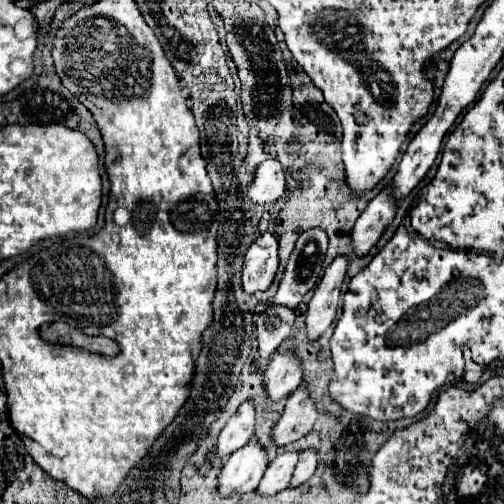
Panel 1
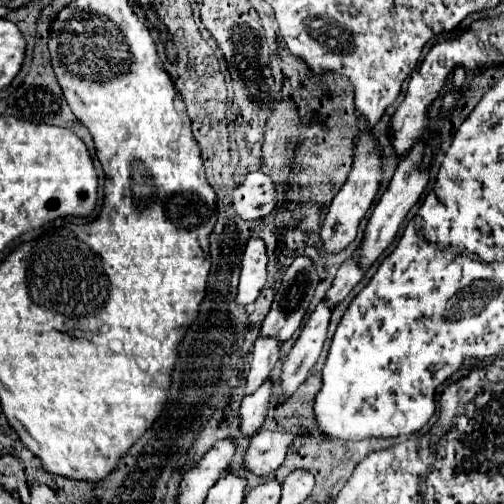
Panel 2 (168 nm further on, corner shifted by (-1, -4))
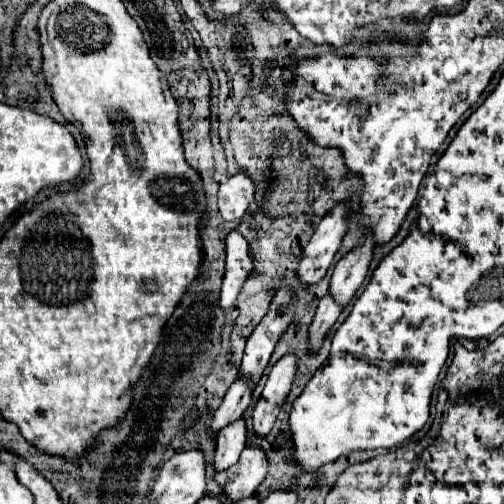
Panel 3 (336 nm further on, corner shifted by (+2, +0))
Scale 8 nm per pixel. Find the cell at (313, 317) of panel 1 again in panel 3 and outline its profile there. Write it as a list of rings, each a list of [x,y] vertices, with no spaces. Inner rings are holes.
[[[286,354],[272,366],[266,386],[264,386],[264,392],[254,408],[254,414],[252,414],[252,426],[258,436],[266,436],[272,430],[274,420],[276,420],[276,416],[278,416],[282,404],[286,402],[288,392],[294,384],[296,370],[298,370],[298,356],[296,354]]]

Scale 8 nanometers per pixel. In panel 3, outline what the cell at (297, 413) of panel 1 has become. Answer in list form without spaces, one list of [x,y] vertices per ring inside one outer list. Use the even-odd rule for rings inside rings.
[[[248,444],[234,466],[216,474],[216,482],[222,486],[224,494],[228,494],[232,500],[238,500],[256,492],[260,482],[266,478],[268,468],[270,462],[266,458],[266,450]]]

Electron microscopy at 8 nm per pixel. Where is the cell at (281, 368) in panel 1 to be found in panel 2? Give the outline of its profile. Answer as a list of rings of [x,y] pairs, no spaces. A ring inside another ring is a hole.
[[[271,380],[265,382],[255,394],[245,396],[239,408],[239,430],[241,436],[253,436],[265,422],[269,410],[269,394],[271,394]]]

